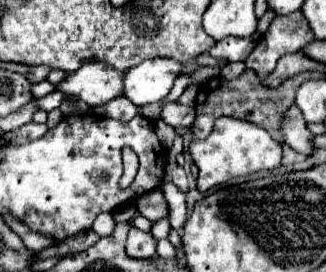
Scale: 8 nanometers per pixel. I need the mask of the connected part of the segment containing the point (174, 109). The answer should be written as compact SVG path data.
M168 102L168 104L164 104L160 118L166 124L170 124L172 128L190 128L196 120L196 110L192 106L182 106L178 102Z

